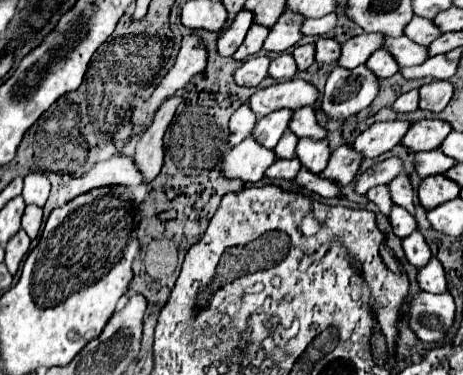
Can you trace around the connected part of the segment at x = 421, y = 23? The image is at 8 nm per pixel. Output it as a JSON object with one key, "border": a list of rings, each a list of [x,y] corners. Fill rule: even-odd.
{"border":[[[414,17],[408,25],[406,25],[406,37],[410,37],[412,41],[420,43],[420,45],[430,45],[434,39],[438,39],[442,35],[440,27],[426,19],[426,17]]]}

